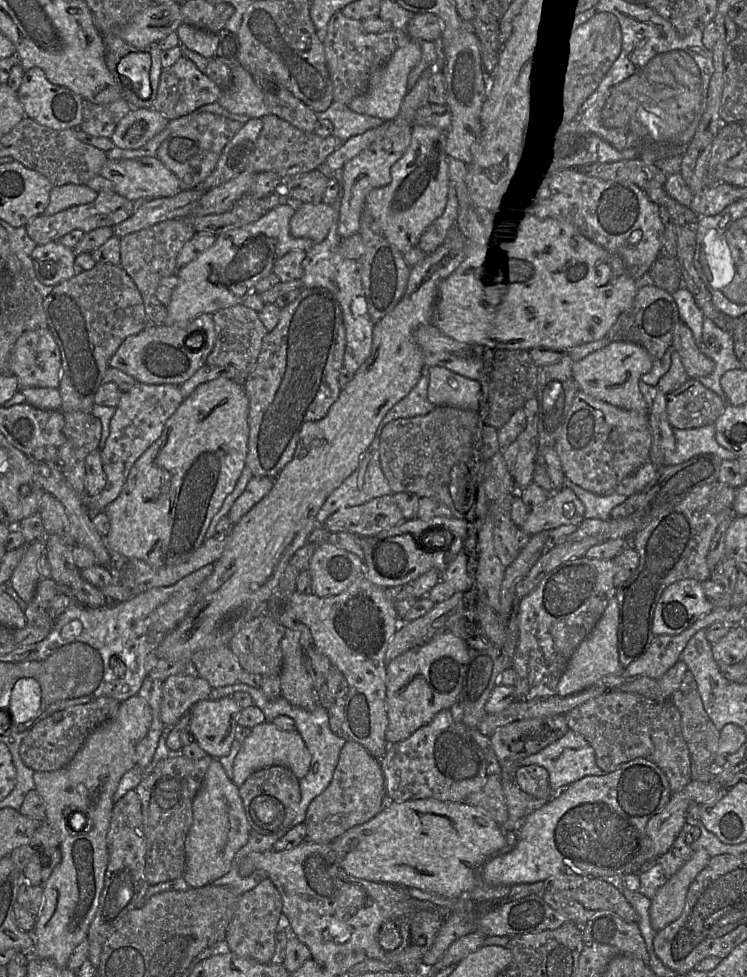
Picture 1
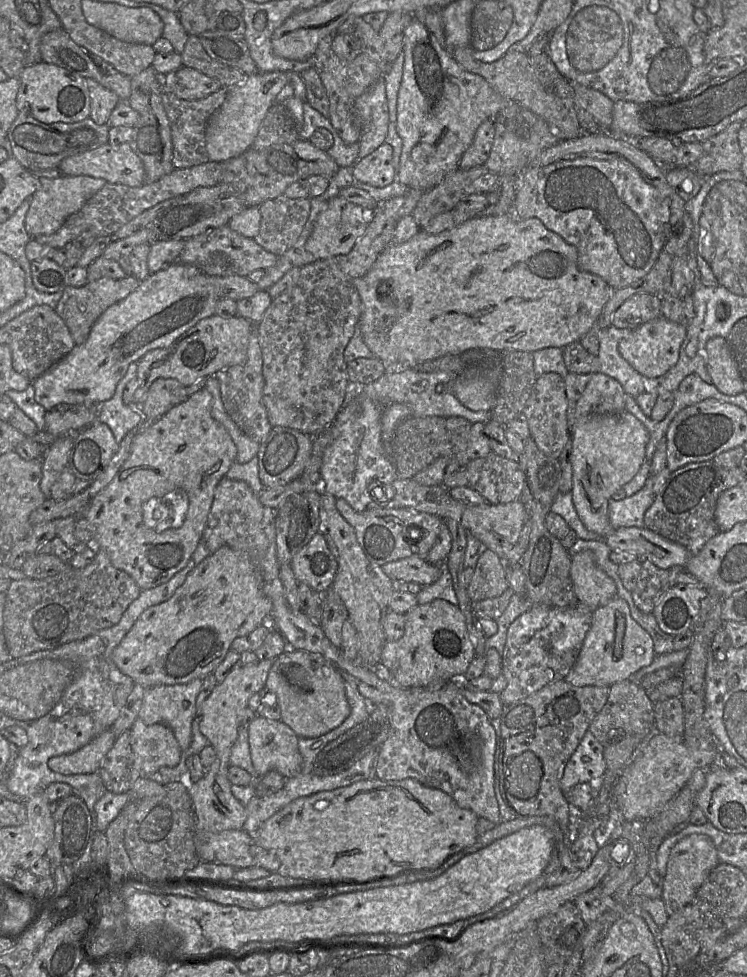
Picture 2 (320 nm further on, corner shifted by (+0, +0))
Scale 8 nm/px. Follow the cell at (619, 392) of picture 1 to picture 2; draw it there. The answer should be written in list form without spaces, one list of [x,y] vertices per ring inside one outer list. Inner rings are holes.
[[[660,316],[634,329],[628,337],[619,342],[618,351],[638,373],[648,378],[657,378],[665,374],[678,361],[680,347],[686,333],[685,325],[671,322]]]

